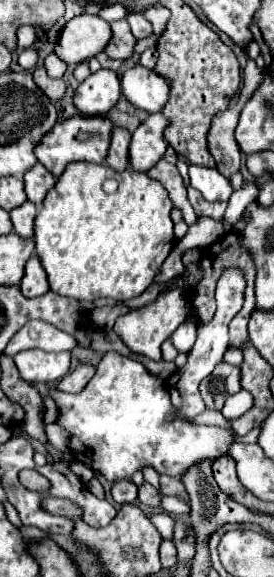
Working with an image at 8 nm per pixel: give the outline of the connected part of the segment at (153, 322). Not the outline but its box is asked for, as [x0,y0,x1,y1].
[115,289,191,361]

